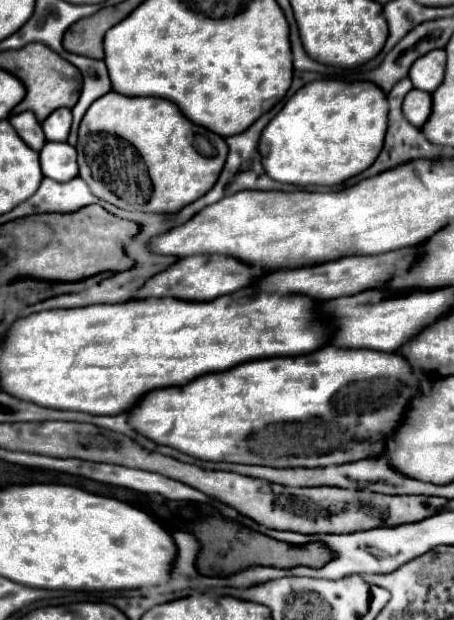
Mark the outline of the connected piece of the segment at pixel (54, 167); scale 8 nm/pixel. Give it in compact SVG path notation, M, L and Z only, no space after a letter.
M46 143L40 151L40 165L42 173L54 181L70 181L78 175L76 163L76 149L68 143Z

